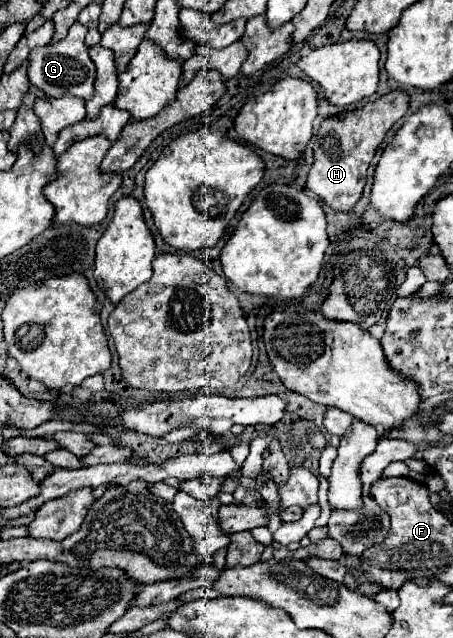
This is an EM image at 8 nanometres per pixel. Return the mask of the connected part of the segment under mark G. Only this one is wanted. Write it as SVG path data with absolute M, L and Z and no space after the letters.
M75 22L75 24L69 28L69 34L67 34L61 42L57 42L57 44L47 44L47 46L43 46L43 48L39 48L39 50L31 50L31 54L29 54L29 72L27 72L27 76L29 76L29 82L31 82L33 86L37 86L39 90L45 92L45 96L49 96L49 98L61 98L61 96L71 94L71 96L77 96L77 98L81 98L81 100L89 100L89 98L93 96L95 64L91 62L89 50L87 50L85 44L83 44L85 34L87 34L87 28L81 26L79 22Z

